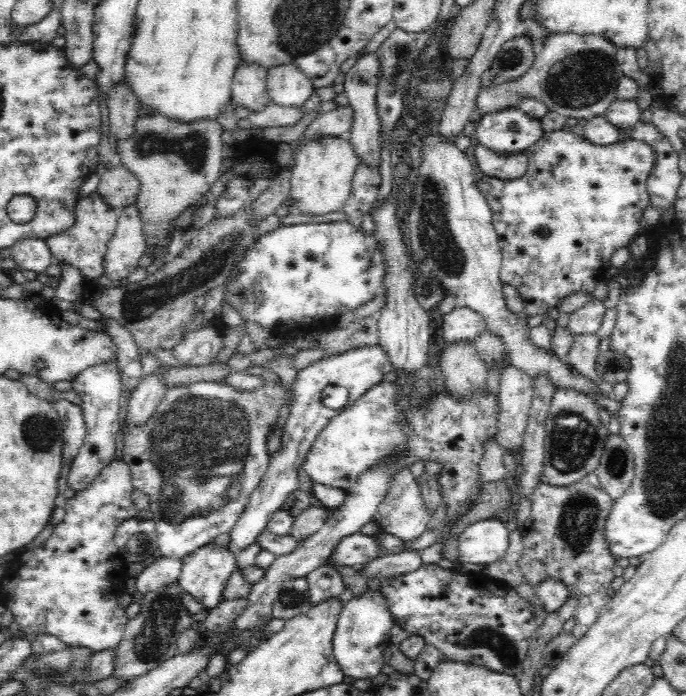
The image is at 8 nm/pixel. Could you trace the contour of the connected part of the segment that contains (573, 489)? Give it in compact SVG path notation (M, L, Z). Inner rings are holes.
M582 478L578 482L567 486L554 486L540 483L536 485L531 494L532 510L526 521L518 529L524 540L524 552L519 560L523 577L536 586L546 577L556 577L568 585L569 593L576 593L578 597L577 610L574 614L576 624L571 634L580 641L590 630L590 626L598 618L602 608L611 599L610 582L615 577L612 568L619 562L610 551L610 541L606 539L606 522L613 512L615 500L613 500L602 488L595 488Z

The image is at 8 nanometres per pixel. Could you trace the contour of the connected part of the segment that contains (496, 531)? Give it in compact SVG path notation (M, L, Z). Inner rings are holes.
M498 520L468 526L458 539L460 563L489 566L501 561L510 545L510 530Z

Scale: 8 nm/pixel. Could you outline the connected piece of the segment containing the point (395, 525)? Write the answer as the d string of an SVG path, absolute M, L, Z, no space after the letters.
M404 468L396 471L390 477L388 492L386 492L384 500L380 502L378 510L372 516L372 522L379 526L382 533L392 534L400 540L411 540L417 539L424 532L431 517L432 514L422 503L420 488L412 477L412 473L408 468Z

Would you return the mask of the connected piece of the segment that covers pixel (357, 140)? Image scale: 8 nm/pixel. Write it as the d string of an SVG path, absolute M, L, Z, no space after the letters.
M376 53L361 55L356 59L356 64L341 76L340 90L349 100L349 105L354 109L354 124L352 124L349 142L354 148L358 158L366 161L372 167L380 167L380 119L377 115L377 89L381 82L381 63Z

